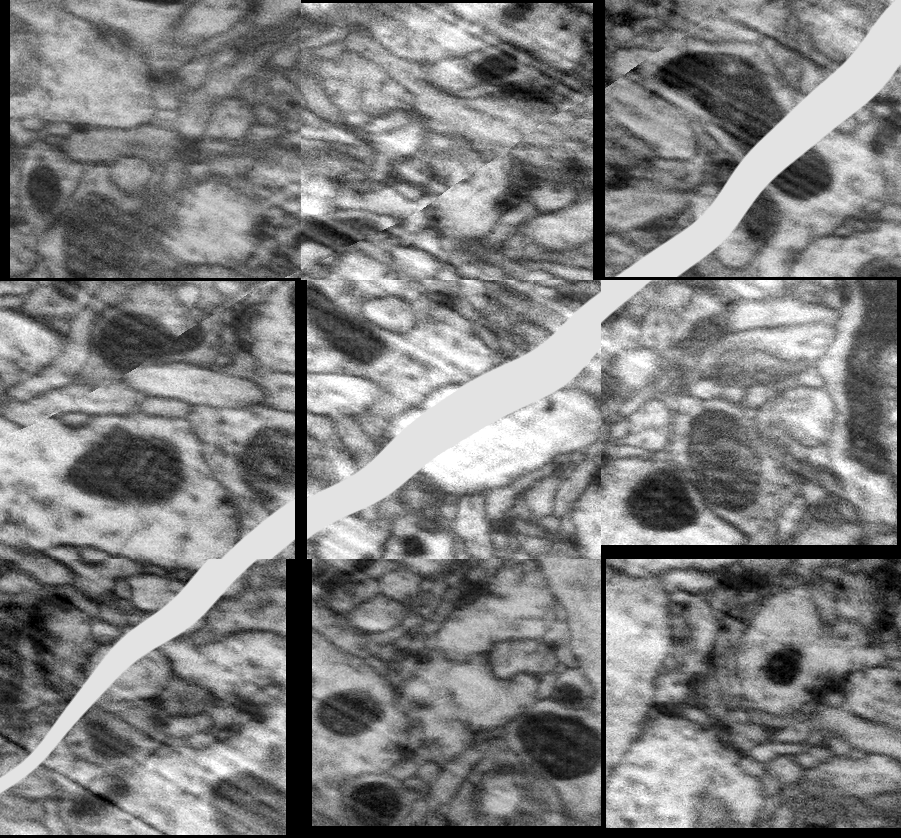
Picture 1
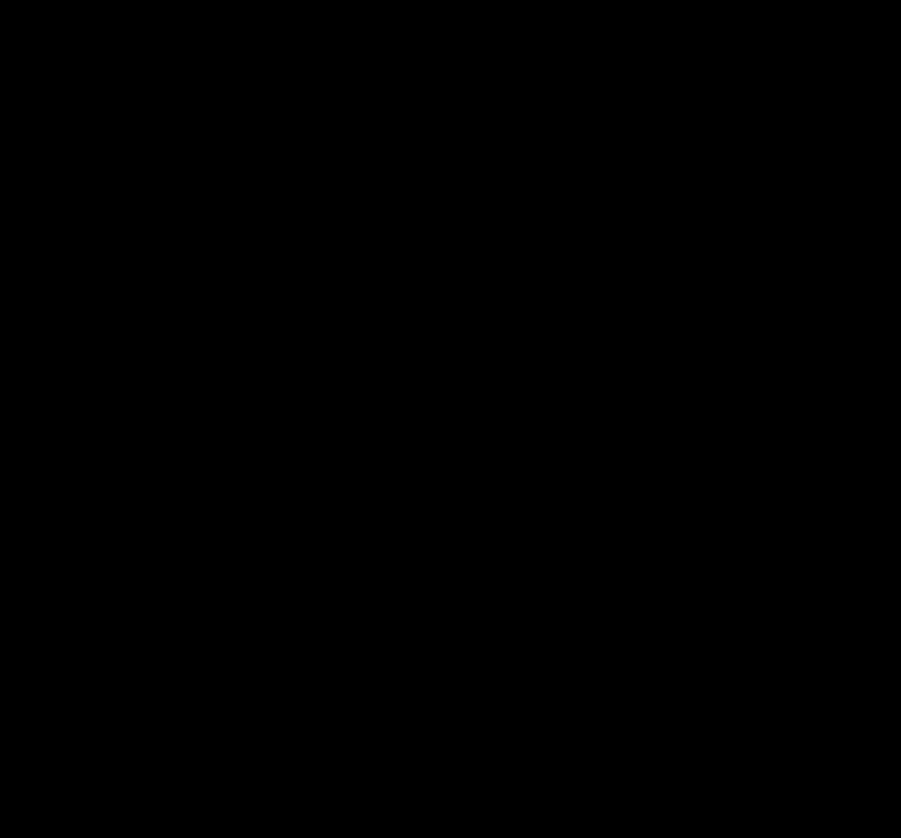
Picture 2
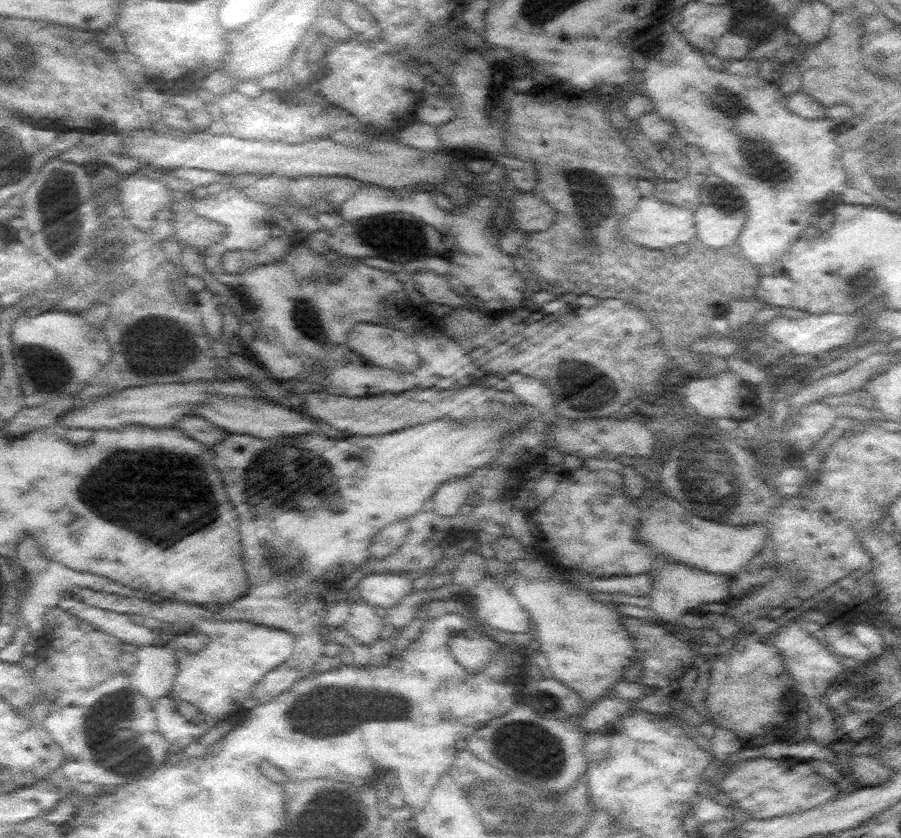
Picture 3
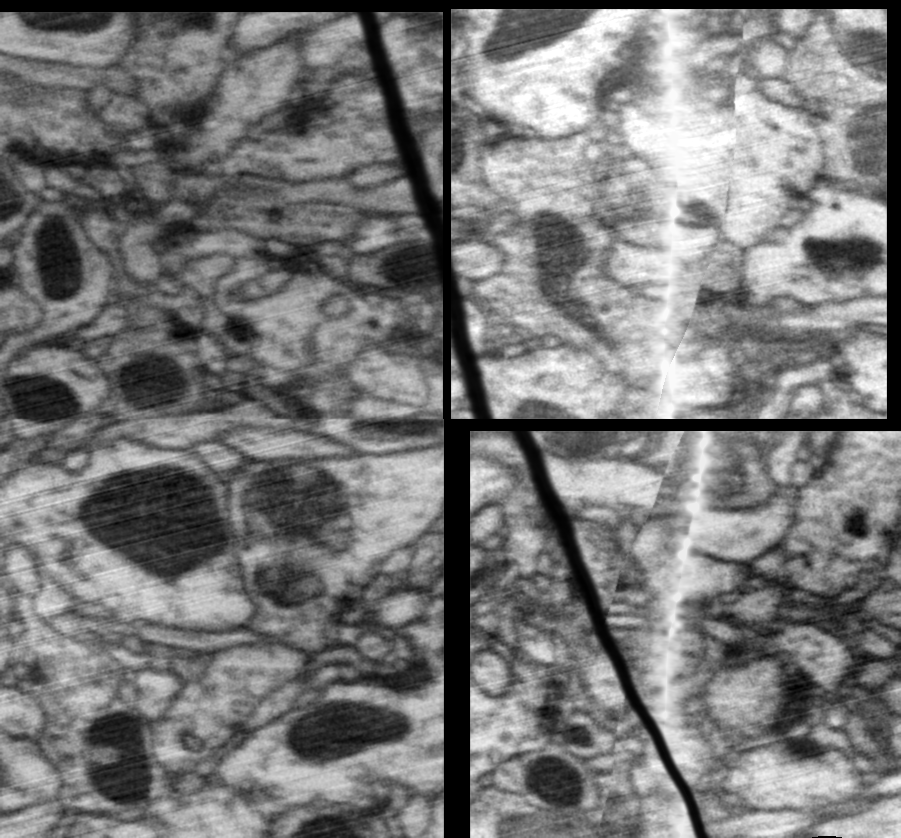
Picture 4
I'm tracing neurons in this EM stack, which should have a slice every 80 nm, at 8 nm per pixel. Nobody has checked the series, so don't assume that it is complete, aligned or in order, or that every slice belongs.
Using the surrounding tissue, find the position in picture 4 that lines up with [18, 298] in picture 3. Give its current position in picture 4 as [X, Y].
[10, 334]

